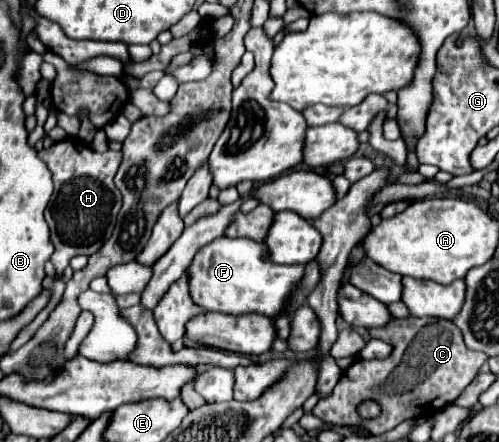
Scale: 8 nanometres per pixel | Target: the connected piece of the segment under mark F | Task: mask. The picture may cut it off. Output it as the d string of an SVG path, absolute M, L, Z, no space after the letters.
M218 238L204 246L190 268L190 296L208 312L224 314L264 314L270 318L280 316L296 290L302 288L306 266L282 266L270 260L268 246L250 242L246 238Z

